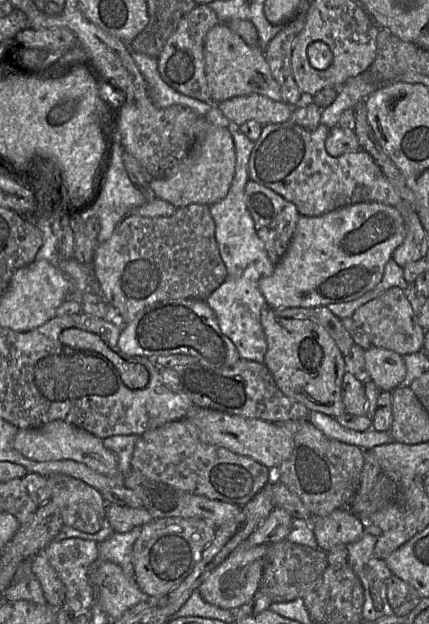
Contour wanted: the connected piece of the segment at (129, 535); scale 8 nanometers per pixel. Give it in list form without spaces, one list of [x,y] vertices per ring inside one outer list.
[[[105,517],[102,529],[94,534],[79,531],[70,526],[64,526],[55,540],[79,538],[98,543],[98,559],[94,565],[105,561],[117,564],[128,577],[134,578],[132,563],[133,545],[142,531],[141,526],[136,526],[126,533],[114,532],[108,519]]]

